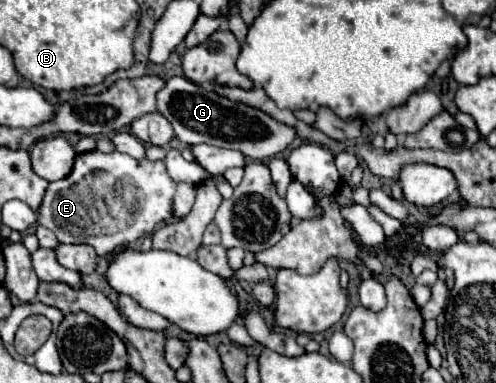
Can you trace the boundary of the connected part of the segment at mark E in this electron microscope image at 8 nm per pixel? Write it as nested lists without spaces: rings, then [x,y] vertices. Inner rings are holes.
[[[91,150],[77,154],[73,172],[67,178],[49,182],[37,212],[37,222],[53,230],[63,244],[89,244],[99,256],[109,256],[137,238],[151,234],[153,228],[171,218],[173,194],[175,182],[167,174],[163,162],[135,160],[121,152],[103,154]],[[141,192],[143,204],[139,200]],[[97,198],[103,202],[95,202]]]

